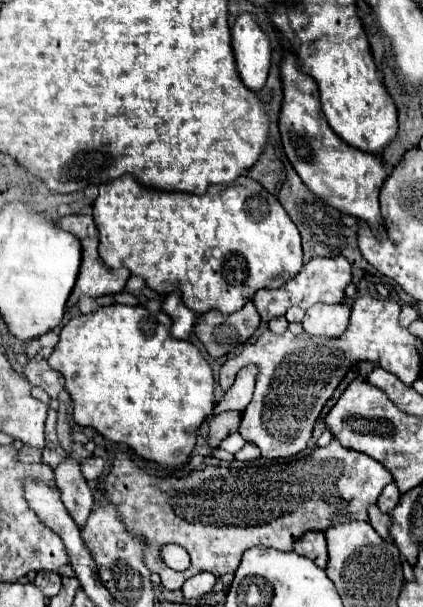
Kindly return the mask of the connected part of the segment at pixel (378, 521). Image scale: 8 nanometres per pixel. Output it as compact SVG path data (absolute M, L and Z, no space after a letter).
M370 506L370 510L368 510L368 514L370 514L370 526L384 538L384 540L388 540L388 536L390 536L390 524L392 524L392 518L388 516L388 514L384 514L384 512L380 512L378 510L378 506Z

